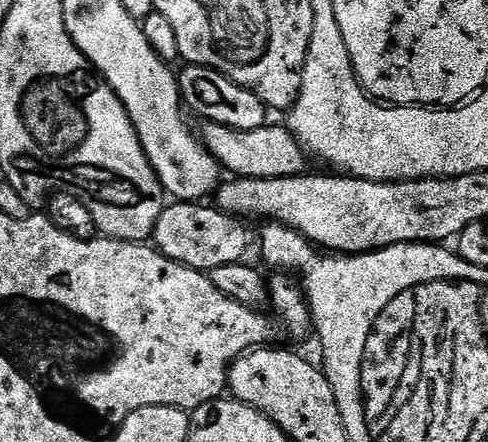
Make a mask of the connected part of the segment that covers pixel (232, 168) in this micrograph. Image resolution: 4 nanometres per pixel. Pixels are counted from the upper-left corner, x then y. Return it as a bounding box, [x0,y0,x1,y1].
[202,122,306,179]

